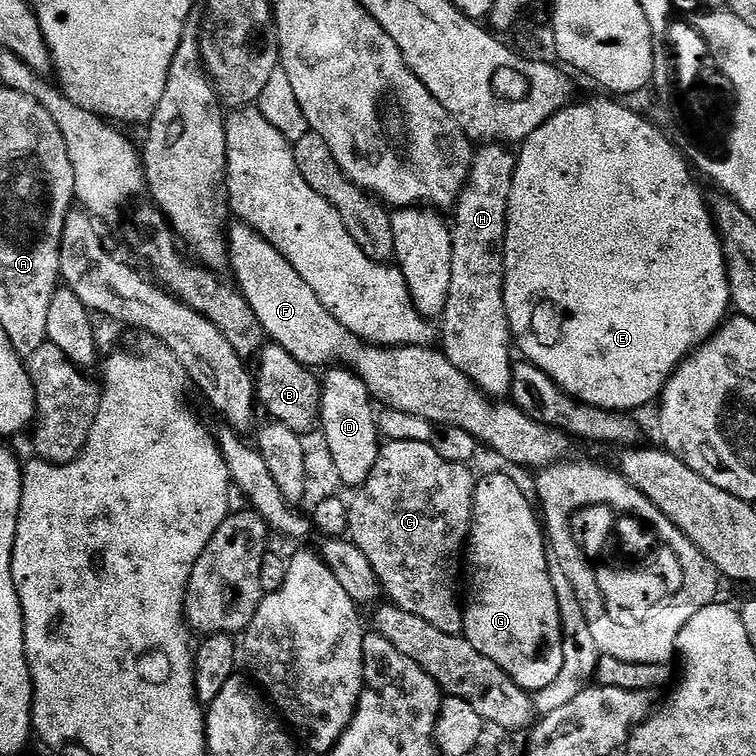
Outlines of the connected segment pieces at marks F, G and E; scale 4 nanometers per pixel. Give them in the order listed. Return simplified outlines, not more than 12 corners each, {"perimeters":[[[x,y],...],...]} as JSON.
{"perimeters":[[[253,228],[227,231],[264,333],[313,370],[347,366],[373,401],[462,426],[508,464],[573,441],[494,402],[443,351],[360,340]],[[476,481],[464,639],[535,694],[562,672],[546,532]],[[615,99],[523,141],[515,347],[655,405],[732,299],[683,152]]]}

